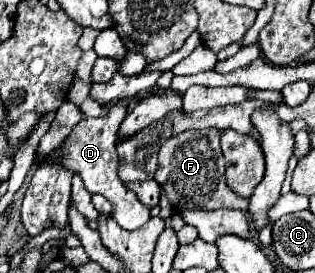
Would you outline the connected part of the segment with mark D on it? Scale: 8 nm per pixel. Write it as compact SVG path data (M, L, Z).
M115 105L103 117L97 117L97 119L85 117L85 119L81 119L71 129L71 133L65 137L65 141L51 155L35 155L35 163L41 165L45 161L55 161L55 163L61 163L71 173L77 173L83 179L89 193L99 193L99 195L103 195L105 199L109 199L113 203L113 207L115 207L113 219L121 227L131 231L131 229L137 229L143 223L147 223L151 219L151 215L149 215L149 207L145 207L137 199L137 195L131 189L127 189L123 185L123 181L117 177L119 159L117 159L117 149L115 149L115 133L117 133L121 121L125 119L125 115L127 115L127 107Z

